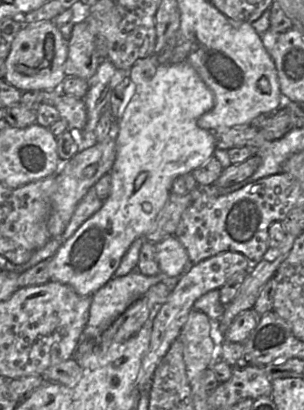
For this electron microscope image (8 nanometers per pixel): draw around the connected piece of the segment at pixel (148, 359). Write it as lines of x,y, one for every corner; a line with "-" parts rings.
225,251
211,256
197,264
190,264
187,270
174,283
167,300
157,307
152,319
150,344
142,358
141,366
136,379
136,386
141,392
148,388
156,367
165,356
171,344
179,337
182,327
187,321
194,303
207,292
220,289
234,274
247,271
251,268
251,261
241,253

